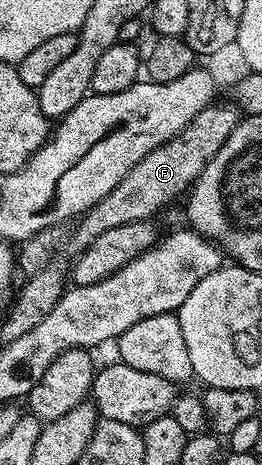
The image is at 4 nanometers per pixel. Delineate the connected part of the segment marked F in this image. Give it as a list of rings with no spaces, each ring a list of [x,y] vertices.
[[[213,104],[204,108],[192,121],[167,144],[153,149],[144,160],[140,160],[132,171],[104,198],[97,202],[79,219],[74,232],[75,251],[86,250],[97,236],[109,229],[118,228],[121,224],[147,221],[164,205],[182,195],[193,185],[200,172],[220,152],[224,140],[232,136],[232,130],[240,121],[240,110],[237,105],[219,106]]]

